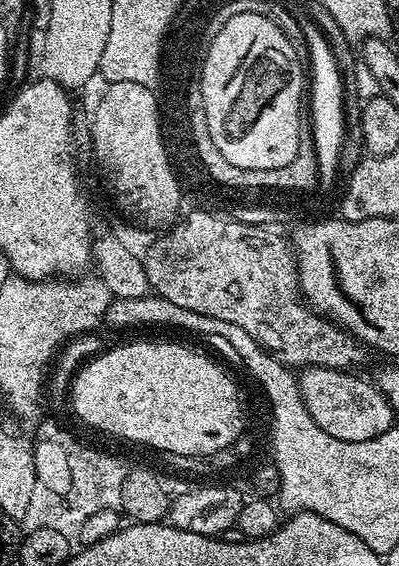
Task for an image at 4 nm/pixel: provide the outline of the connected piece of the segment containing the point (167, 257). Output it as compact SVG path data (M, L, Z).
M190 210L185 220L174 222L146 251L143 262L150 288L162 299L179 305L179 309L191 309L203 313L203 317L215 317L215 321L231 321L239 325L270 355L281 360L290 369L306 367L330 367L336 371L357 369L367 354L360 339L337 326L332 319L316 312L305 302L301 285L297 282L297 256L293 244L265 225L240 223L212 211Z

